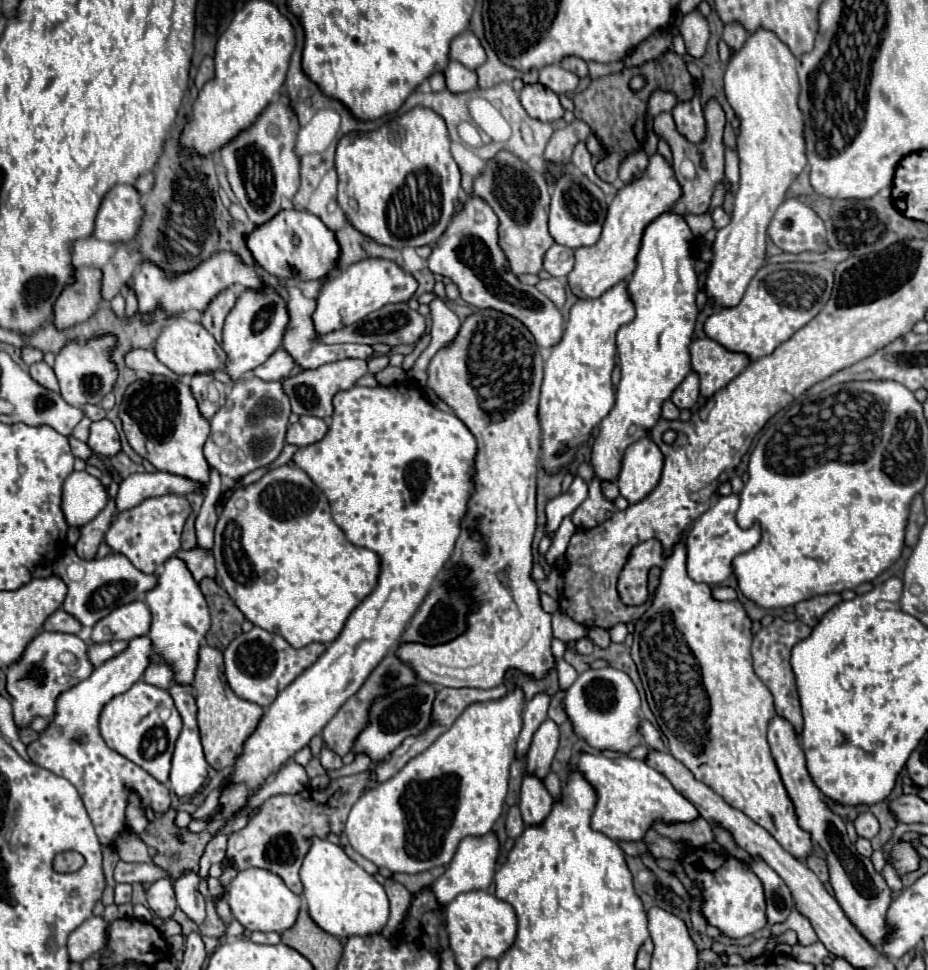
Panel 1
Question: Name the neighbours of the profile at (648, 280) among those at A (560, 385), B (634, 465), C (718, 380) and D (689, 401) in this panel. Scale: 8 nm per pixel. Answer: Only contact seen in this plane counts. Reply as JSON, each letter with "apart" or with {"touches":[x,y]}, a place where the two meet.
{"A":{"touches":[630,320]},"B":{"touches":[623,455]},"C":{"touches":[690,356]},"D":{"touches":[679,384]}}

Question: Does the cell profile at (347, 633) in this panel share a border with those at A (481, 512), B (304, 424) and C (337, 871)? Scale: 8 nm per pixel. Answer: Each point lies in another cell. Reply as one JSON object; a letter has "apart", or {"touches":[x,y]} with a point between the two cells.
{"A":{"touches":[470,481]},"B":{"touches":[318,440]},"C":"apart"}

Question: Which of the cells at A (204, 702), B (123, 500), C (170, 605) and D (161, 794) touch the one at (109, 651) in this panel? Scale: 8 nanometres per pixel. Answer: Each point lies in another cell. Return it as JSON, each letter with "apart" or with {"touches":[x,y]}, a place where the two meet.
{"A":"apart","B":"apart","C":"apart","D":{"touches":[112,656]}}

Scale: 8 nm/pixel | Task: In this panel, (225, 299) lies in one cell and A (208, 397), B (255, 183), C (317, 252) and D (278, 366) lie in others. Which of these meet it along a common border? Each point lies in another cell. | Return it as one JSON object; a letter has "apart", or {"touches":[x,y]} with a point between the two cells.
{"A":"apart","B":"apart","C":"apart","D":"apart"}

